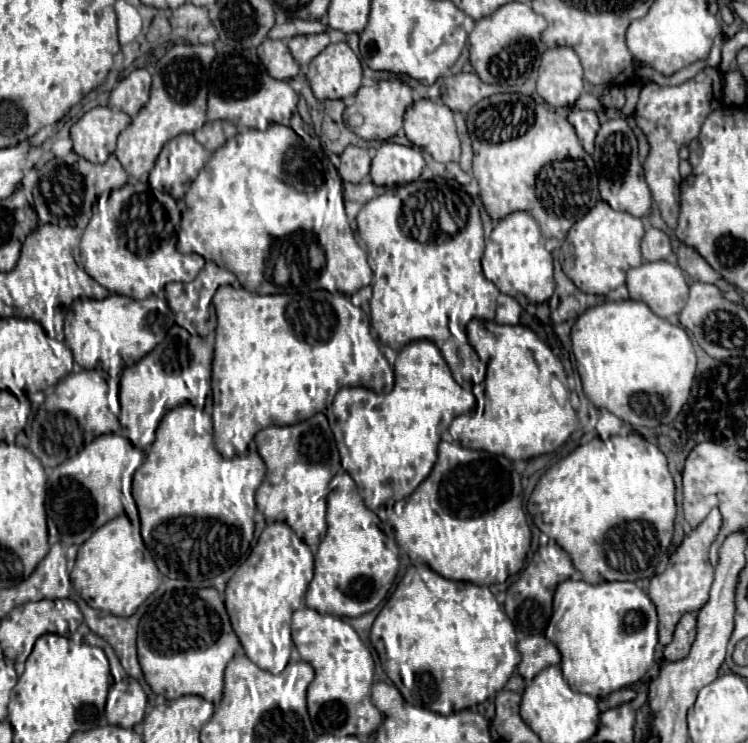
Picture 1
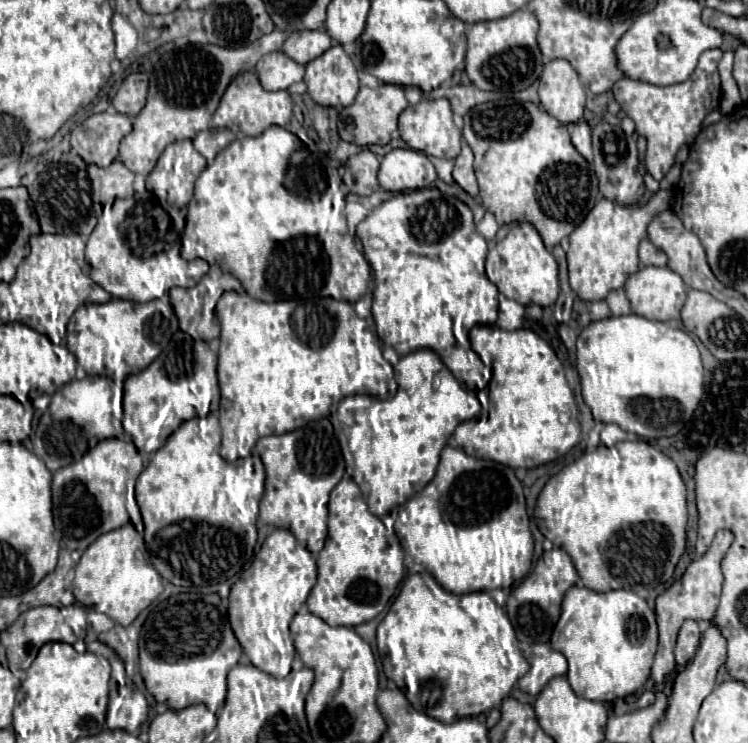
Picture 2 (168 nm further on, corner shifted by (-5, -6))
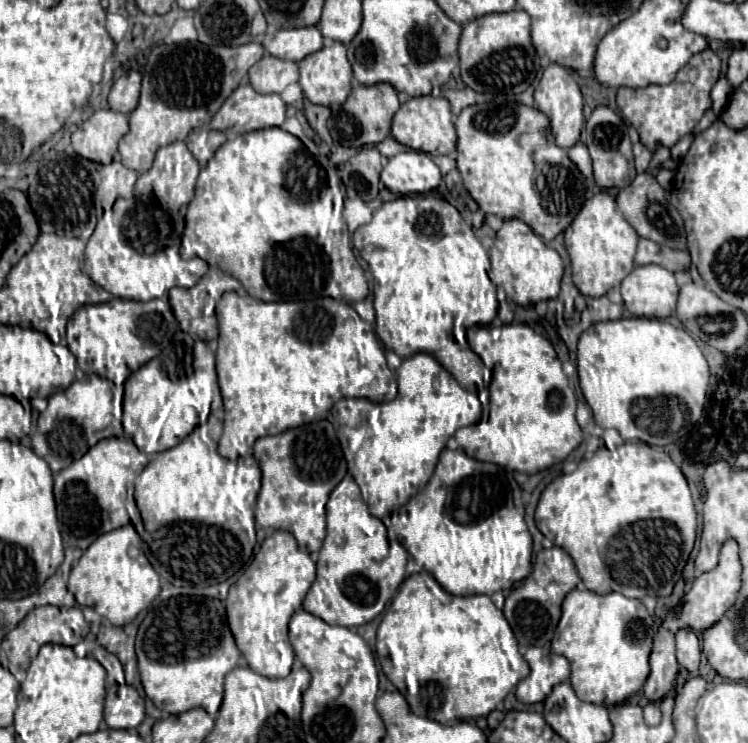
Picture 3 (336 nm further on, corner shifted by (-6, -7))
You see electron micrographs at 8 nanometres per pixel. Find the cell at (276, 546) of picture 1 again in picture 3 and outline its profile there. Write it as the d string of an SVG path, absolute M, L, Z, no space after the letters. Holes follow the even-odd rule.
M256 507L254 514L256 529L263 529L268 535L242 577L230 587L226 615L236 645L250 669L264 677L286 677L294 661L294 651L288 641L288 621L292 613L302 609L302 601L316 579L316 563L308 553L298 549L296 539L288 531L262 527L256 523Z

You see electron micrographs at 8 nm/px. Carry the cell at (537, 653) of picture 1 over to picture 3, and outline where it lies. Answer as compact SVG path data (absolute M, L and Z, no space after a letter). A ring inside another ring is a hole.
M530 647L524 657L530 665L530 675L516 687L516 697L522 703L544 701L556 683L562 683L570 677L568 659L548 647Z

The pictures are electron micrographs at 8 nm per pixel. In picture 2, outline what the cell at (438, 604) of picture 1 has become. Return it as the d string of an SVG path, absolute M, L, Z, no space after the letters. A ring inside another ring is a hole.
M428 573L411 574L405 578L399 596L395 598L387 616L377 628L377 648L385 676L397 684L411 706L417 712L423 712L445 723L497 708L501 700L511 692L513 684L530 668L519 648L516 632L507 618L507 612L497 606L487 592L451 594Z

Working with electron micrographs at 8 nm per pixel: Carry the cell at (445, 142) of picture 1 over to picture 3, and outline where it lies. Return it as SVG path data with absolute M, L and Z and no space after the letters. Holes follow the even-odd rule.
M412 97L406 101L400 111L396 111L392 119L392 135L398 143L412 147L416 151L424 151L428 155L448 155L456 149L456 129L452 123L450 103L444 97Z

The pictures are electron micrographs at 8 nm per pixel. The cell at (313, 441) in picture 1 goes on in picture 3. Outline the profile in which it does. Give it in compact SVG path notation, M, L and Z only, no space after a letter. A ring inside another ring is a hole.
M318 421L284 431L274 437L260 437L254 445L254 457L258 459L262 469L262 489L256 505L256 523L260 523L262 527L290 531L302 551L320 551L326 537L324 507L328 495L346 475L346 459L342 455L332 423Z

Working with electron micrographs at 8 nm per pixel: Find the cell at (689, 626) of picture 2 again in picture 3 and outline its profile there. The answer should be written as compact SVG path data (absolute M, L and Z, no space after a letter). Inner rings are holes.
M680 629L676 633L676 659L678 663L696 673L700 665L700 641L692 629Z

